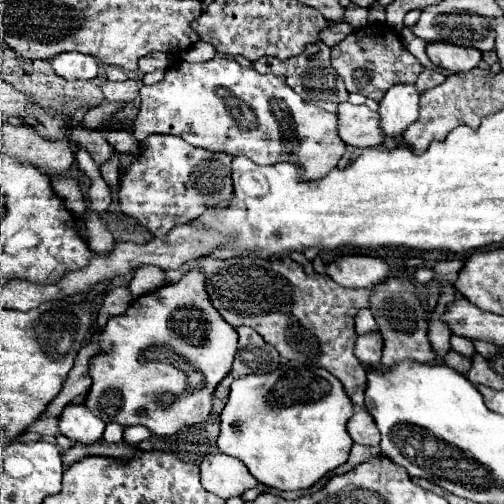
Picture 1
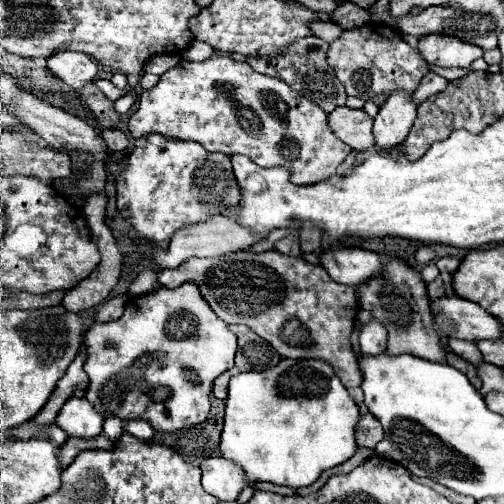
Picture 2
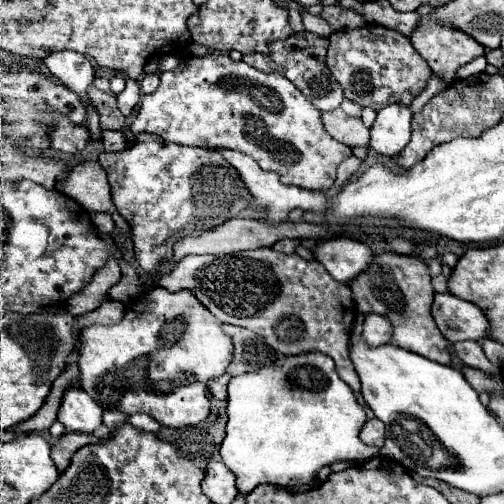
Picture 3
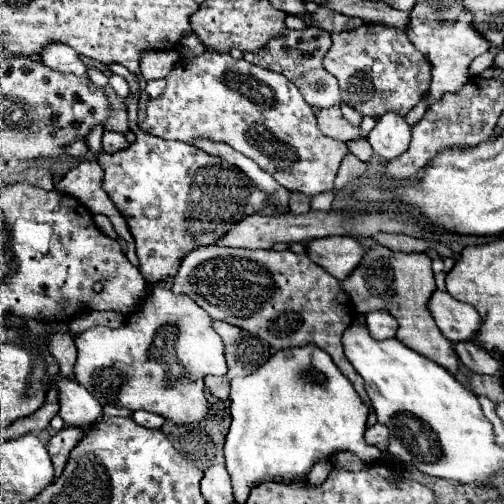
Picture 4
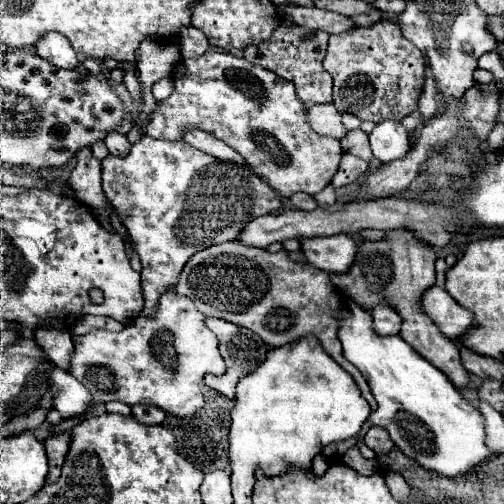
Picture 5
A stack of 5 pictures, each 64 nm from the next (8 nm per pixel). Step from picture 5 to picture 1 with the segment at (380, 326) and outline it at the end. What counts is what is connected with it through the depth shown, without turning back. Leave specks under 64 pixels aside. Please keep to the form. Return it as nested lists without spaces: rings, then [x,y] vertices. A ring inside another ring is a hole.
[[[364,334],[358,336],[356,346],[354,346],[354,356],[360,360],[364,366],[374,366],[380,362],[382,356],[382,336],[380,334]]]

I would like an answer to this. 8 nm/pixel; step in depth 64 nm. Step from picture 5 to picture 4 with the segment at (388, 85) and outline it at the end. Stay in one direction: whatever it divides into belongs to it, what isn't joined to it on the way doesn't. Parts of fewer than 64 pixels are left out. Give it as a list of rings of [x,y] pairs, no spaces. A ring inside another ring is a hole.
[[[362,24],[360,28],[332,34],[324,68],[338,80],[342,102],[362,116],[378,118],[390,110],[408,114],[430,88],[428,60],[412,46],[404,30],[382,24]]]

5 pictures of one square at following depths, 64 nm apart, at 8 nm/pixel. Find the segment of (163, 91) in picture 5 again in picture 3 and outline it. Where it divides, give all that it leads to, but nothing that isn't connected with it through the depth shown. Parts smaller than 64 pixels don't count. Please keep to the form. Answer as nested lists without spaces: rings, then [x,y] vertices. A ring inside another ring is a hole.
[[[148,74],[141,80],[141,90],[145,94],[151,94],[156,91],[160,84],[160,78],[157,74]]]

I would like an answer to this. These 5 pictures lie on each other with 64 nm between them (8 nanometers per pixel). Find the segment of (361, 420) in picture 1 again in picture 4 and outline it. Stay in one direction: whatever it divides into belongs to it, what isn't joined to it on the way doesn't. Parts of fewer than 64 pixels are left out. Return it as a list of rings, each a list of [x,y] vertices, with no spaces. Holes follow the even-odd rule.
[[[374,424],[374,426],[366,428],[364,438],[366,438],[368,444],[372,444],[380,450],[386,450],[386,446],[388,446],[388,428],[384,428],[382,424]]]

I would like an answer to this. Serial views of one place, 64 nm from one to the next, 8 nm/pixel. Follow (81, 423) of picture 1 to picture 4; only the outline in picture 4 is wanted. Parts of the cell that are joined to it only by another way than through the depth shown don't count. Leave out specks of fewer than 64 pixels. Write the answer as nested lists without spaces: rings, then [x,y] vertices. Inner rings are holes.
[[[58,378],[58,404],[60,404],[60,418],[64,420],[66,426],[82,428],[88,430],[92,428],[100,416],[102,416],[102,406],[100,402],[84,390],[76,380],[68,378]]]

